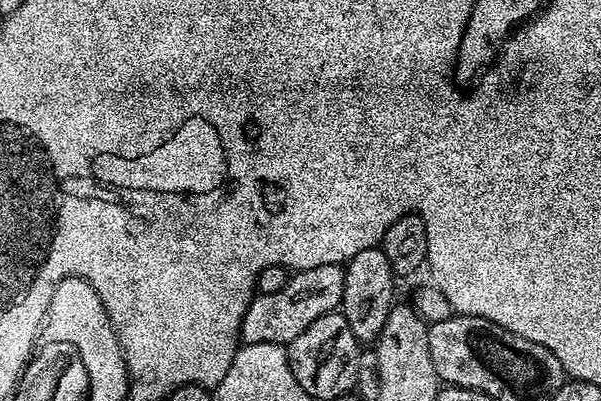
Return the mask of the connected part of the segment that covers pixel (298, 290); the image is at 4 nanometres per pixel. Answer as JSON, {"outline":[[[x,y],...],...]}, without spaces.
{"outline":[[[319,264],[315,268],[296,271],[283,285],[283,288],[279,289],[279,292],[274,292],[271,295],[258,293],[251,300],[251,304],[243,316],[240,341],[251,344],[266,342],[288,347],[289,342],[295,340],[295,336],[299,336],[299,332],[303,332],[303,328],[307,328],[307,324],[315,324],[315,320],[319,320],[319,316],[334,313],[341,306],[344,294],[344,274],[344,265]]]}

